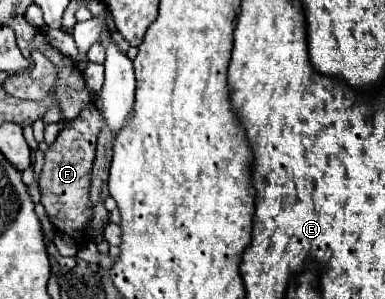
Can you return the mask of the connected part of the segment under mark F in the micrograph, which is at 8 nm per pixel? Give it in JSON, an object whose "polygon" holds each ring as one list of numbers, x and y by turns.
{"polygon":[[88,105,72,123,64,125,54,145,50,145,44,153,44,167,40,173,40,203,44,205,52,225,60,231,70,235,76,243,84,241,84,229,90,221,92,209,88,201,88,189,90,189,90,173,92,173,92,161,96,153,96,137,104,125,104,119,100,119,100,113,94,105]]}

